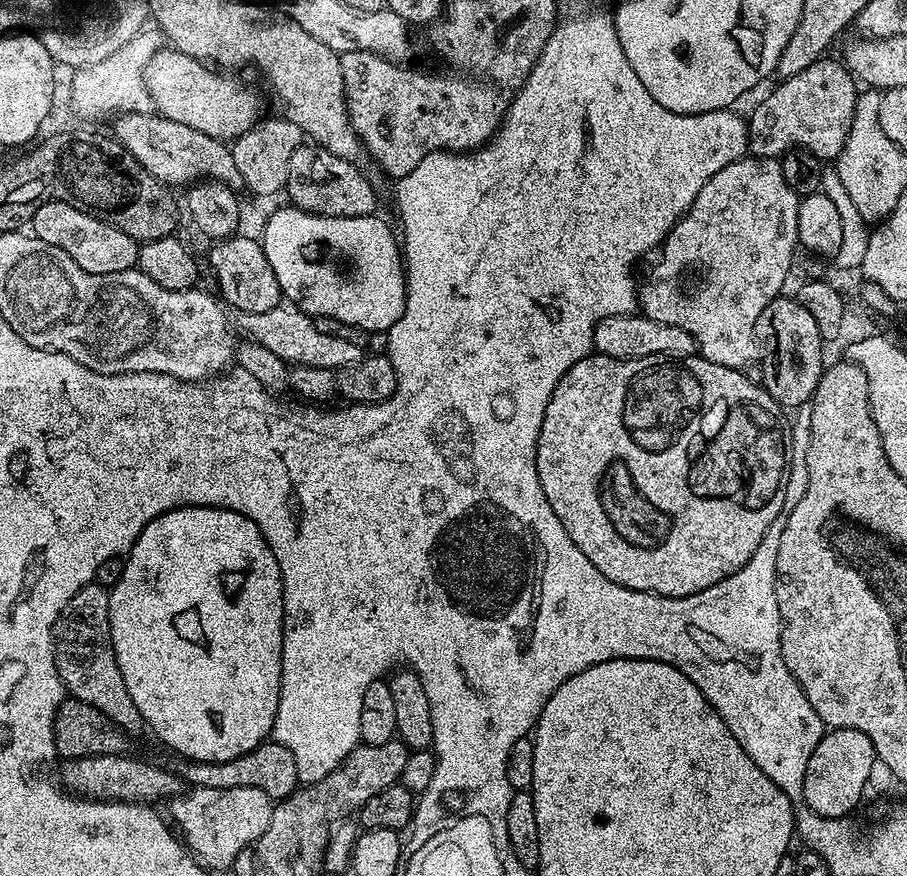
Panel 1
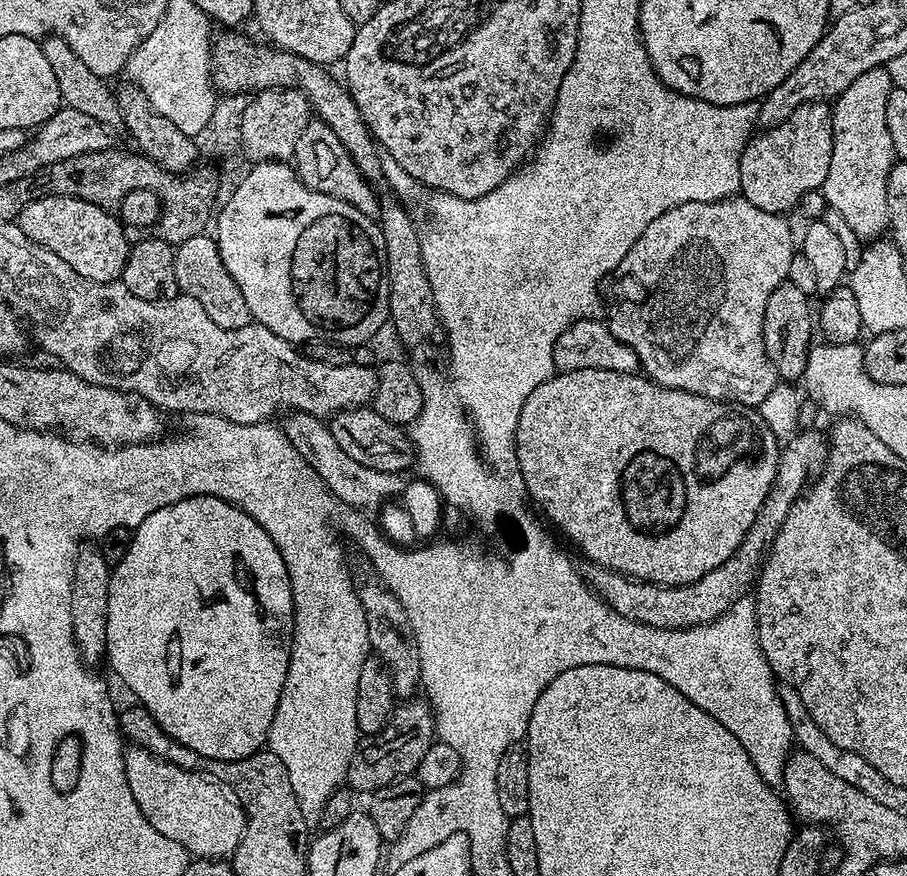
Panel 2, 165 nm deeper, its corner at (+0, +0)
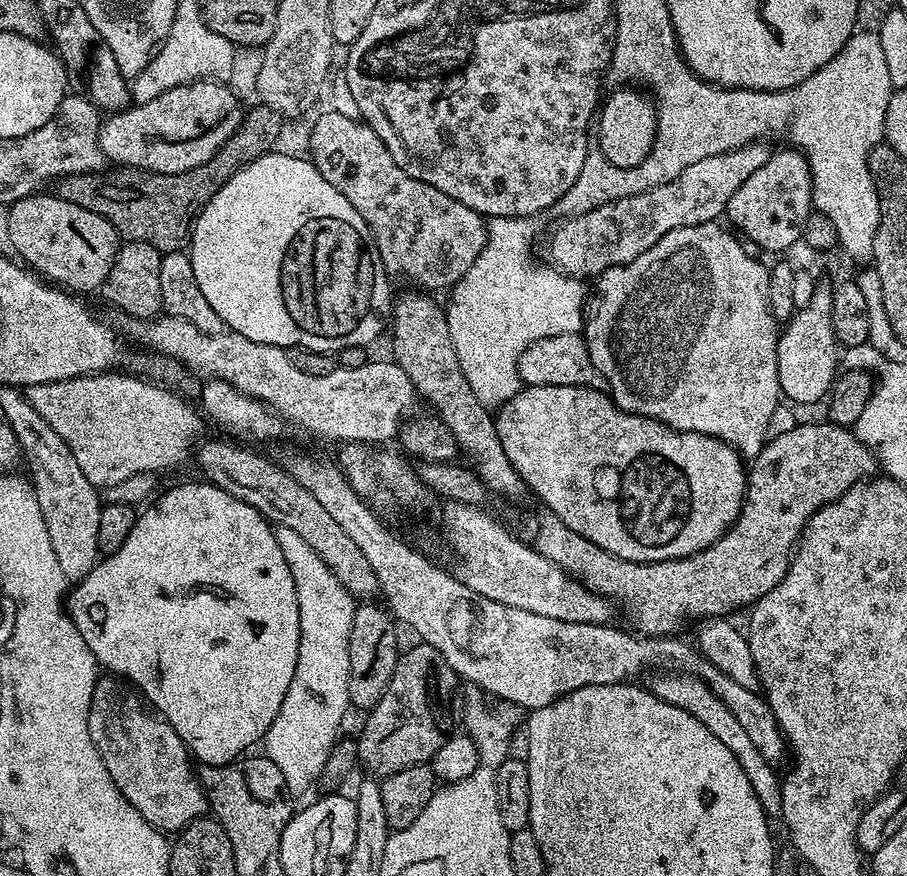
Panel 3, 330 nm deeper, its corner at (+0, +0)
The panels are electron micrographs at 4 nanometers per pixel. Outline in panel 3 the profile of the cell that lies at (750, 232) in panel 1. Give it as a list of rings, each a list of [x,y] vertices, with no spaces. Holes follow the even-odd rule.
[[[713,222],[710,224],[699,224],[698,226],[682,226],[678,230],[670,230],[670,234],[658,238],[658,242],[654,242],[654,246],[650,246],[650,250],[638,254],[638,258],[634,258],[629,264],[615,264],[612,268],[607,268],[606,271],[600,273],[598,277],[598,283],[600,283],[600,297],[596,300],[596,309],[594,309],[593,312],[589,311],[587,313],[582,335],[588,347],[590,362],[594,362],[594,366],[599,370],[601,381],[603,381],[605,385],[608,383],[608,385],[606,385],[607,391],[610,393],[613,402],[618,405],[619,408],[626,410],[630,414],[649,416],[655,420],[660,420],[663,424],[671,426],[671,428],[677,428],[679,432],[697,432],[698,434],[706,434],[707,436],[713,436],[719,440],[724,440],[726,443],[732,445],[732,447],[740,453],[741,457],[754,458],[764,449],[765,443],[768,440],[766,428],[770,423],[770,418],[773,417],[775,408],[782,404],[782,393],[780,391],[780,383],[778,382],[778,350],[776,349],[778,321],[772,317],[772,311],[768,305],[768,268],[765,267],[765,265],[760,265],[759,262],[747,252],[749,249],[745,247],[727,227],[724,229],[722,225],[723,223]]]

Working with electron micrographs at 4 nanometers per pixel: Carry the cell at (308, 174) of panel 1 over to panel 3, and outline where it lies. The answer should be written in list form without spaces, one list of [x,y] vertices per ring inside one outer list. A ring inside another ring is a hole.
[[[336,111],[320,114],[310,136],[309,150],[312,165],[318,174],[322,174],[322,178],[326,178],[326,182],[330,182],[330,186],[341,192],[346,202],[350,202],[350,206],[362,214],[362,222],[366,222],[374,238],[384,268],[393,277],[405,276],[416,283],[413,285],[424,290],[448,290],[460,281],[466,270],[470,270],[474,258],[482,254],[488,241],[485,217],[470,210],[470,206],[462,206],[462,202],[442,194],[442,190],[434,190],[434,186],[406,174],[406,170],[394,162],[382,138],[378,138],[376,131],[363,119],[348,118]]]

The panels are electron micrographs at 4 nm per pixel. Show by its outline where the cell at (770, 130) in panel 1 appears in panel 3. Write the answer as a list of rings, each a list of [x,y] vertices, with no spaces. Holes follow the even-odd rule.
[[[787,147],[781,152],[773,151],[766,166],[754,170],[754,174],[734,190],[734,198],[730,198],[726,209],[727,219],[732,219],[731,227],[749,245],[757,244],[768,252],[780,252],[776,254],[784,254],[787,248],[801,243],[807,216],[814,211],[808,159],[795,147]]]

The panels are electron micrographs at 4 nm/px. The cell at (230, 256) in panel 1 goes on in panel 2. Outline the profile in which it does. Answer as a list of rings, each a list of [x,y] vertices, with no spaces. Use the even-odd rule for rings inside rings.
[[[201,234],[194,238],[186,238],[186,242],[175,245],[175,249],[174,274],[183,295],[199,302],[202,310],[206,310],[206,314],[210,314],[212,321],[222,326],[222,330],[238,330],[253,323],[250,306],[246,306],[242,290],[226,270],[216,241],[211,235]]]

